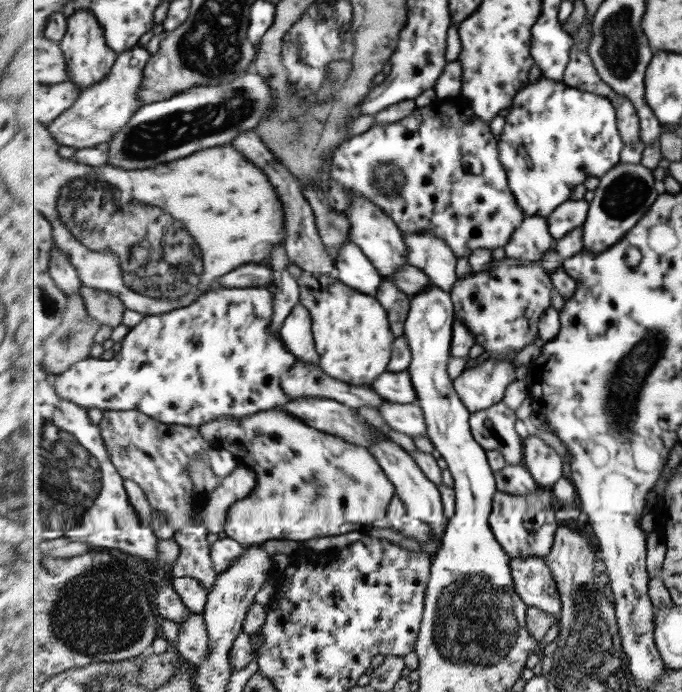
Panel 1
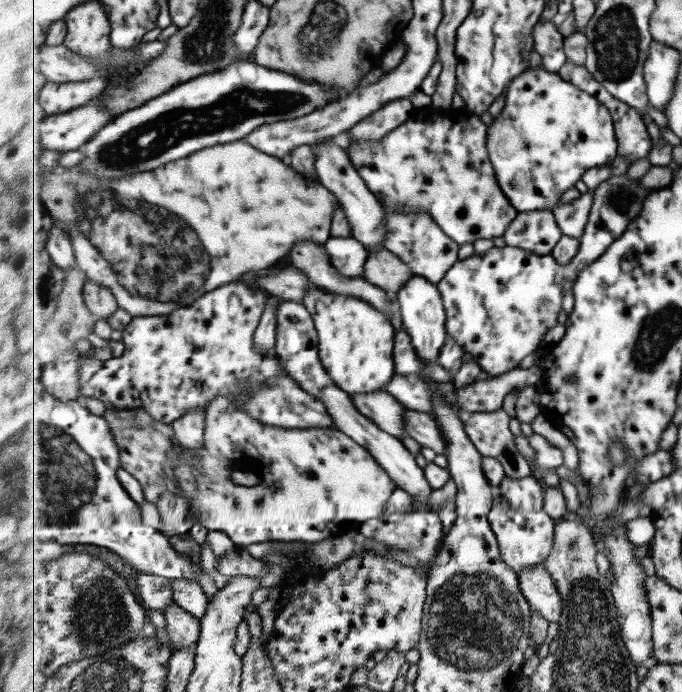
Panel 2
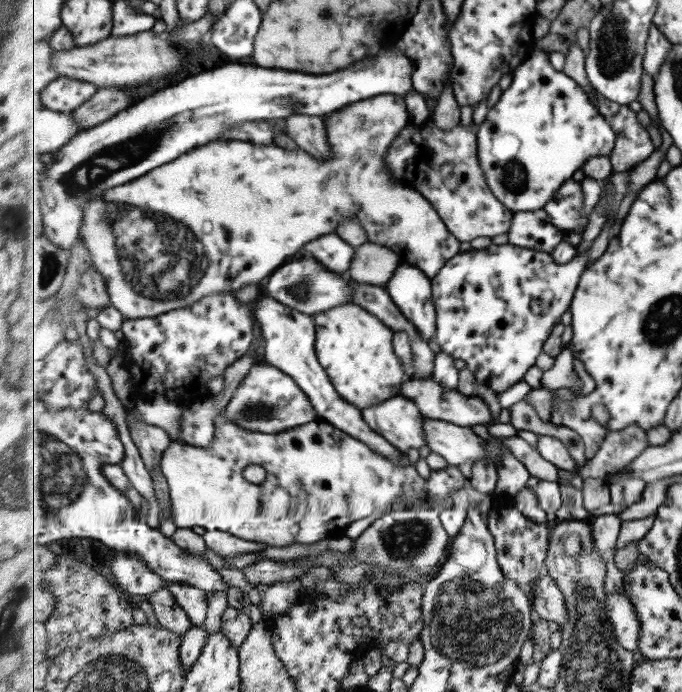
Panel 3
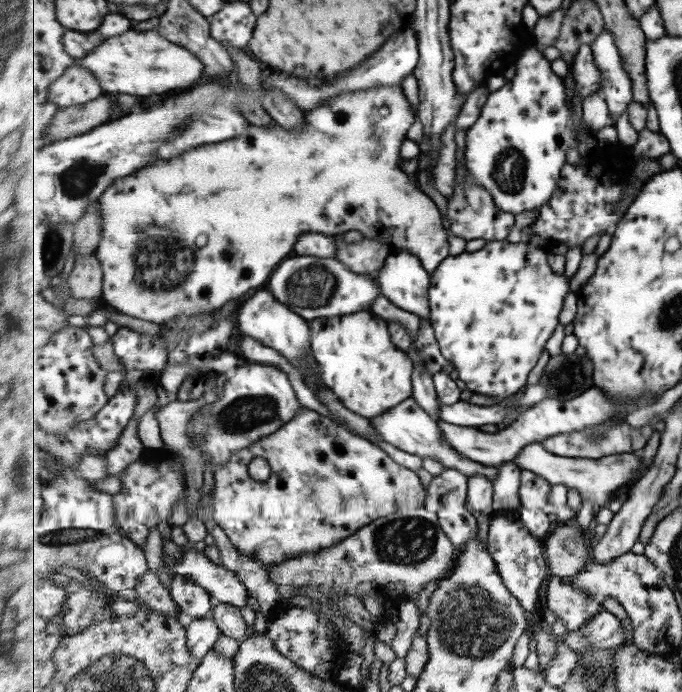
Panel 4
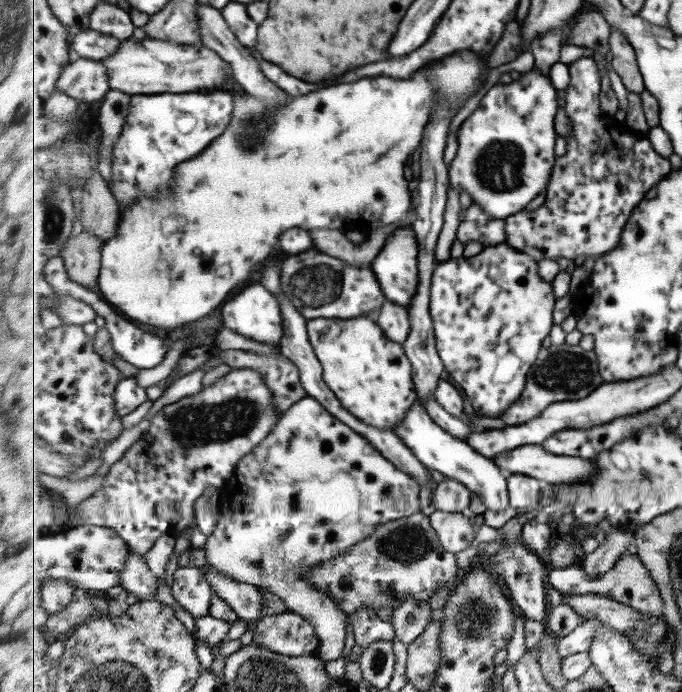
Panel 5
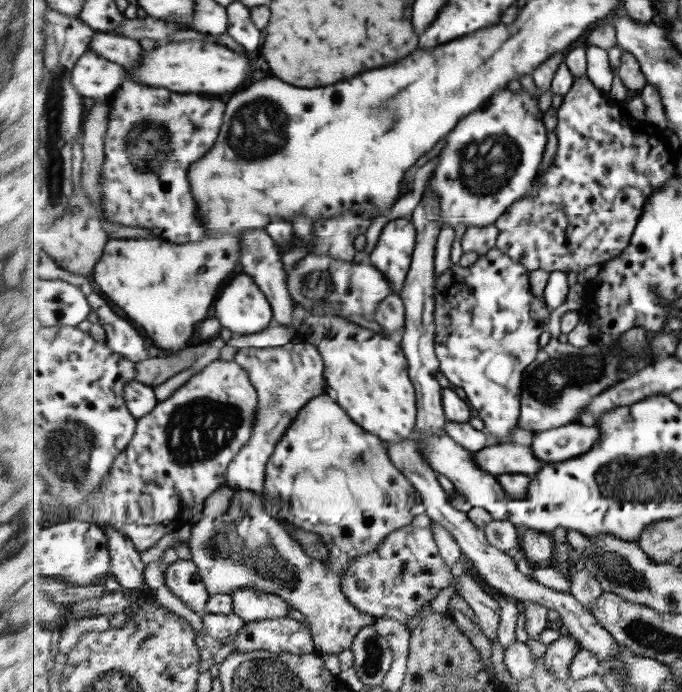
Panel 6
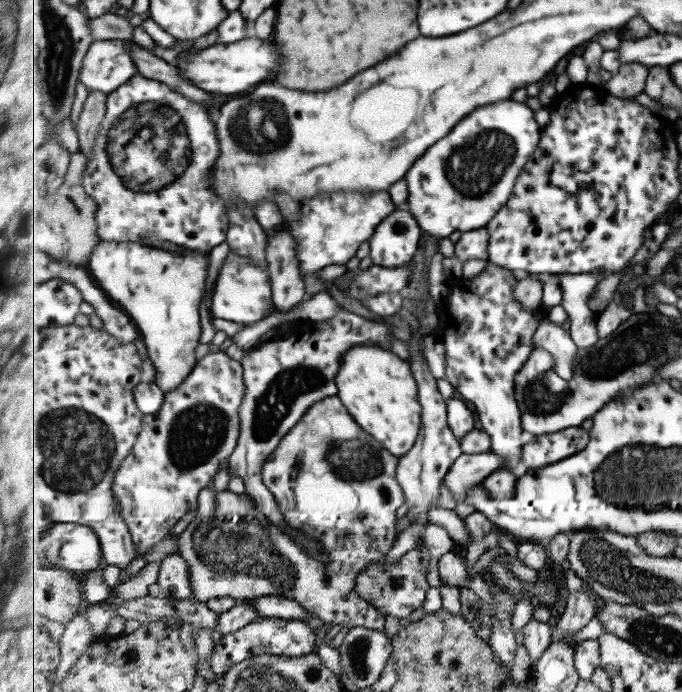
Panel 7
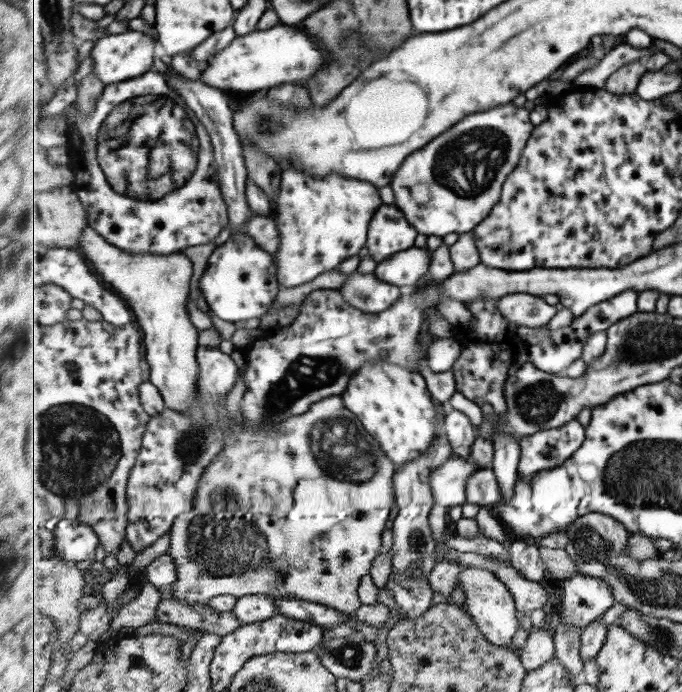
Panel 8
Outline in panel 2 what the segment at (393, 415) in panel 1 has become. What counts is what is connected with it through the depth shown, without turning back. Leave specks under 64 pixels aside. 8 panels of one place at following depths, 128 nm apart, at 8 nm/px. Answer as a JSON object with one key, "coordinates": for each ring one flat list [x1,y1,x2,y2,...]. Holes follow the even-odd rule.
{"coordinates":[[410,410,406,412,405,433,422,447,432,449,437,455,447,453,447,442,441,432,441,425,435,420,435,416,426,412]]}

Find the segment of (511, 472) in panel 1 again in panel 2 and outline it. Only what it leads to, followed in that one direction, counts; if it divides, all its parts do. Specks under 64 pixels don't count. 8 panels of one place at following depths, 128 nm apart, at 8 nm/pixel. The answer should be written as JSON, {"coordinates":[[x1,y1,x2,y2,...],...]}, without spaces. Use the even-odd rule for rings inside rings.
{"coordinates":[[537,475,525,478,506,476,500,485,500,494,511,502,514,510,534,512,543,508,545,485]]}

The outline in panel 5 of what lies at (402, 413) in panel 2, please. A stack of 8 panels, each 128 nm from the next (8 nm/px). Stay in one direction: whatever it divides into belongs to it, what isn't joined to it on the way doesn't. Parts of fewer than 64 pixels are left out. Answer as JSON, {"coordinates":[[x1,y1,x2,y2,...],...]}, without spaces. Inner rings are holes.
{"coordinates":[[416,402,407,413,405,421,393,429,393,432,429,469,461,482,472,491,472,495,483,497,481,501,489,510,501,512,509,506,508,478,503,476,494,460,475,452,469,443,451,435,442,425,436,424,423,404]]}

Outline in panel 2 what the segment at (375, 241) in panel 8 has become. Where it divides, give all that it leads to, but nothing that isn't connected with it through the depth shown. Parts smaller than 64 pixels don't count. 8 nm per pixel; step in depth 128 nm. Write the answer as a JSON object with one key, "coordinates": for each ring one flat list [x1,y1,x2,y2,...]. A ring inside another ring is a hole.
{"coordinates":[[415,275,397,295,405,330,412,336,413,346,418,350,419,356,428,365,438,363,441,350,449,338,447,311,438,285,424,276]]}

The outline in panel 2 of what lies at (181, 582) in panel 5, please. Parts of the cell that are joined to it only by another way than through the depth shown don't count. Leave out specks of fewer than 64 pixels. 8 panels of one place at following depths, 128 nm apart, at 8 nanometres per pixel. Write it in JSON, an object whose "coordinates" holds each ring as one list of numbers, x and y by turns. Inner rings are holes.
{"coordinates":[[188,578,174,579,175,603,197,618,203,618,208,611,210,603,207,593,197,580]]}

